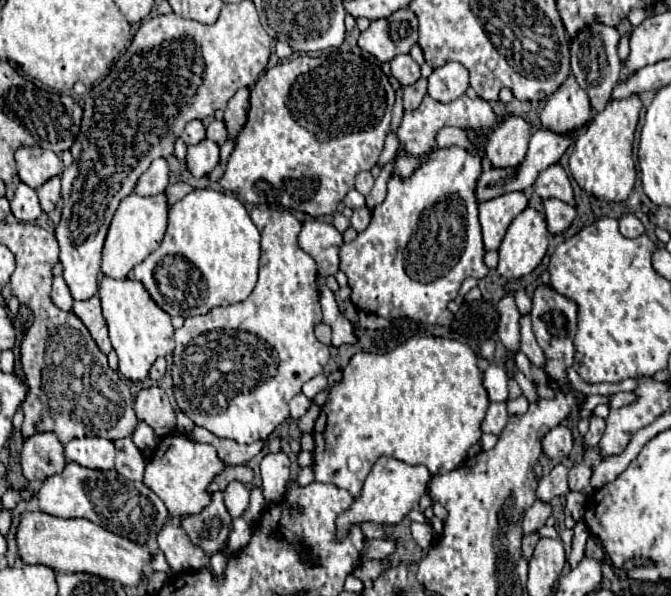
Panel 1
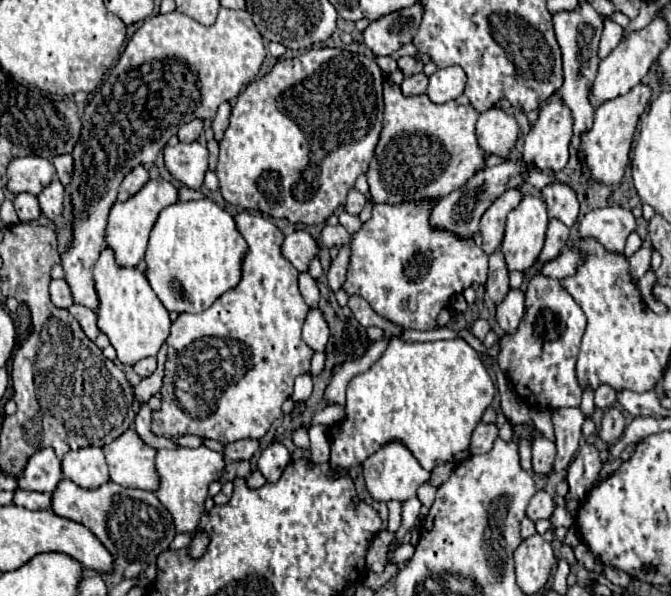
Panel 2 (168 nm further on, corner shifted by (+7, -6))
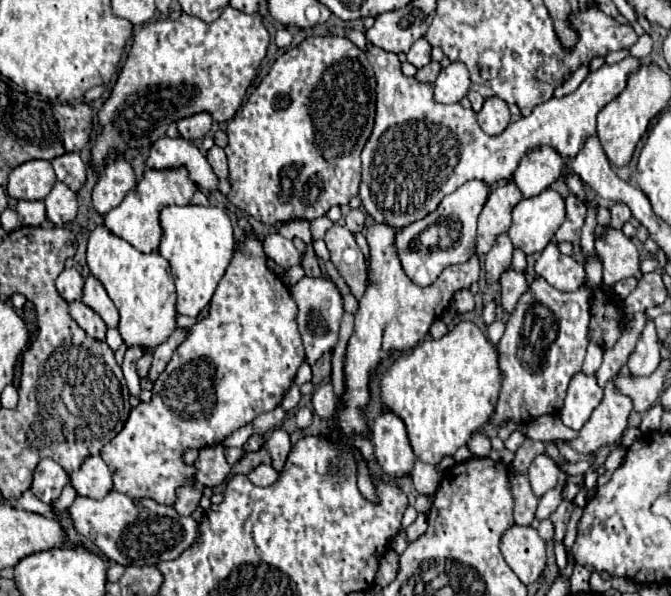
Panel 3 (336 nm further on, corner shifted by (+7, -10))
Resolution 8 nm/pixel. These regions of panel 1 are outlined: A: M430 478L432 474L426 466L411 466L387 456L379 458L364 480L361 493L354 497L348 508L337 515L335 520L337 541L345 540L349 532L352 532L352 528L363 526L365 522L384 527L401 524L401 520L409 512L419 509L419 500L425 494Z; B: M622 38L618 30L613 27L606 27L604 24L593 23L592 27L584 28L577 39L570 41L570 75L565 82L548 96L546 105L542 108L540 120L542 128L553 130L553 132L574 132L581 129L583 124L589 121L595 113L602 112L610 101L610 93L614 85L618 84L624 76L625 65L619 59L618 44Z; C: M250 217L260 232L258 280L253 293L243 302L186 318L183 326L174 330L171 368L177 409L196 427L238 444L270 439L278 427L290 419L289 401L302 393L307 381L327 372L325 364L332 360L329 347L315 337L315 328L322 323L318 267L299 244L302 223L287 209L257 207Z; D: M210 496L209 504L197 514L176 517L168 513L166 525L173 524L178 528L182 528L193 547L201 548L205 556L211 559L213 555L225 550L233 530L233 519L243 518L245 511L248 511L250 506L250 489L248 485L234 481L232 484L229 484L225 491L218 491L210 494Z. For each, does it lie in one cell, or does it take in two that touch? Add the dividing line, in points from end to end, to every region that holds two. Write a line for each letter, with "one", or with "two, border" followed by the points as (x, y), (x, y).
A: one
B: two, border (570, 73), (588, 93), (591, 108), (595, 112)
C: one
D: two, border (223, 491), (224, 506), (234, 517)

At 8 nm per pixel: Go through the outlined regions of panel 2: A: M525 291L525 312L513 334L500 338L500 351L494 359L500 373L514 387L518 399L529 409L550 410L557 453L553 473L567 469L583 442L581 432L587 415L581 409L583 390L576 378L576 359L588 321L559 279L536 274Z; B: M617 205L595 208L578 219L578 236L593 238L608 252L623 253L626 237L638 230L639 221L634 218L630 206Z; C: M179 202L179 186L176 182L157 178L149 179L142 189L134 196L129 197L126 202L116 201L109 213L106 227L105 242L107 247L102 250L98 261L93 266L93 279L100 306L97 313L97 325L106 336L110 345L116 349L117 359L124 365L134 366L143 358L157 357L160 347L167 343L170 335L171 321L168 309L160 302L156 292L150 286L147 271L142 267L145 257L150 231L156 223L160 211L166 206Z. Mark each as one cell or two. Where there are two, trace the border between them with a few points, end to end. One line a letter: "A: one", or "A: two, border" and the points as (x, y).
A: two, border (579, 406), (562, 406), (552, 411)
B: one
C: two, border (107, 247), (113, 252), (119, 265), (141, 266)

